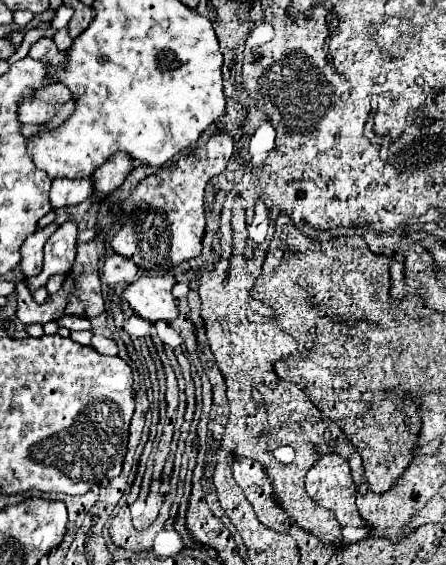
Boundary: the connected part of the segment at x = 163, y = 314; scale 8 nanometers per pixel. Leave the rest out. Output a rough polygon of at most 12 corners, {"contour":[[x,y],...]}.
{"contour":[[139,276],[123,298],[149,322],[171,322],[175,278]]}

